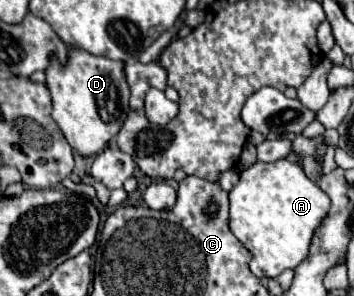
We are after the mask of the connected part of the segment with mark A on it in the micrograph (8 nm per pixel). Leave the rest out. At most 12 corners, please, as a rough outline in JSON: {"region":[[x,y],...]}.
{"region":[[279,159],[241,171],[231,231],[257,277],[307,255],[331,199]]}

